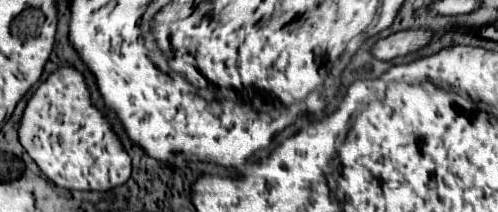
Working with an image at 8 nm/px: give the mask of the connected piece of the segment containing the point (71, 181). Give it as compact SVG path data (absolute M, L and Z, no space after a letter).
M59 67L55 73L51 73L33 93L29 99L21 125L19 125L19 141L25 147L25 151L33 157L33 161L39 165L39 169L59 187L65 189L77 189L77 191L109 191L113 187L119 187L127 183L131 177L131 155L123 147L121 137L113 131L111 121L105 117L101 109L97 109L91 101L91 93L85 81L85 75L71 67Z

